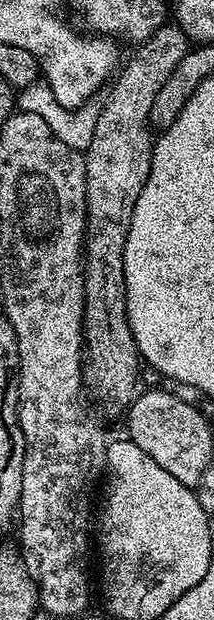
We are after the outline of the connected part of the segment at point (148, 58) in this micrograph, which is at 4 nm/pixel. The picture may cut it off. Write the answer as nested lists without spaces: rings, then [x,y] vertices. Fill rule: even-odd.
[[[174,22],[163,27],[138,45],[135,57],[114,79],[111,94],[103,109],[98,109],[93,130],[93,142],[89,142],[85,153],[85,174],[87,175],[87,230],[83,241],[83,342],[85,345],[85,367],[83,379],[88,389],[95,388],[95,396],[103,403],[107,412],[126,413],[131,401],[137,395],[141,357],[133,342],[133,334],[127,321],[125,302],[125,238],[129,238],[129,222],[133,222],[133,206],[137,206],[137,194],[145,186],[151,169],[153,135],[151,111],[161,86],[169,79],[169,74],[177,70],[177,62],[185,58],[189,51],[187,36]]]

